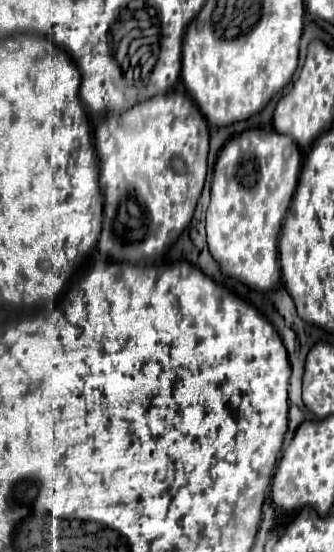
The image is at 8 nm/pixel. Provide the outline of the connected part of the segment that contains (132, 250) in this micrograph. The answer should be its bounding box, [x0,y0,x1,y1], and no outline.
[95,92,209,262]

